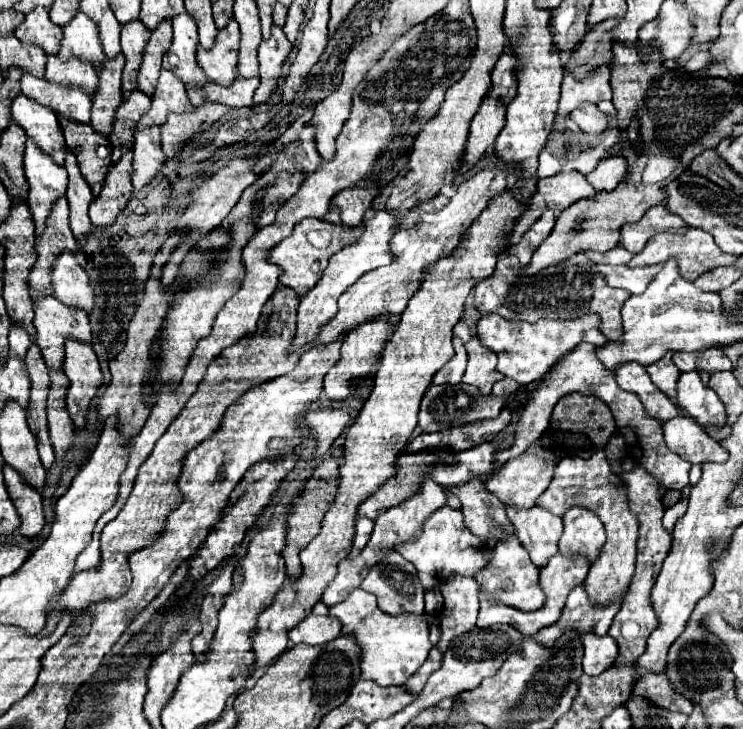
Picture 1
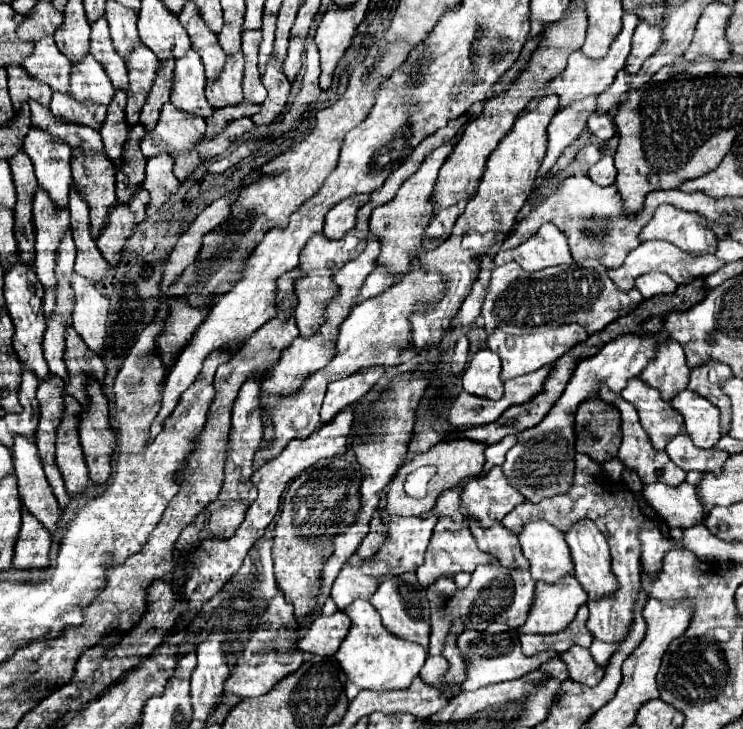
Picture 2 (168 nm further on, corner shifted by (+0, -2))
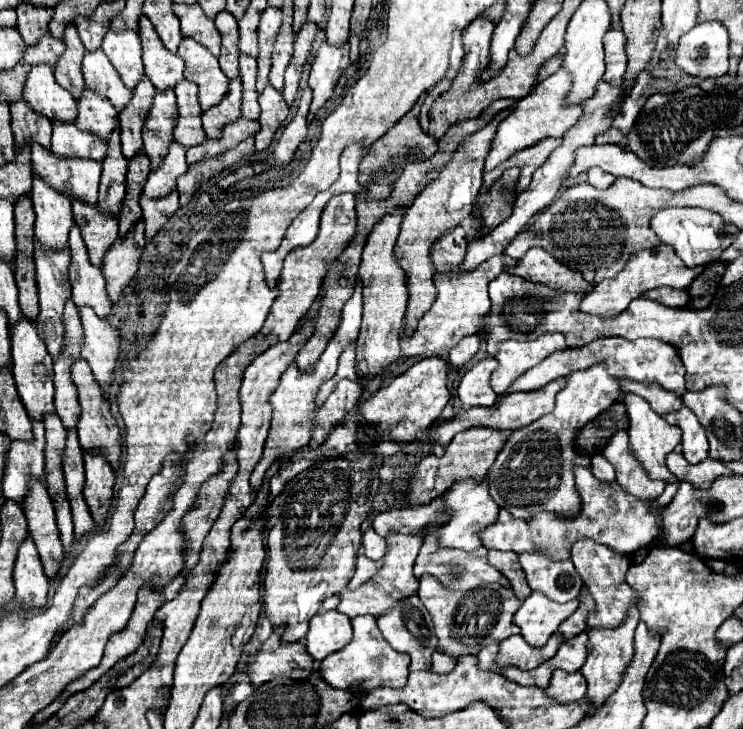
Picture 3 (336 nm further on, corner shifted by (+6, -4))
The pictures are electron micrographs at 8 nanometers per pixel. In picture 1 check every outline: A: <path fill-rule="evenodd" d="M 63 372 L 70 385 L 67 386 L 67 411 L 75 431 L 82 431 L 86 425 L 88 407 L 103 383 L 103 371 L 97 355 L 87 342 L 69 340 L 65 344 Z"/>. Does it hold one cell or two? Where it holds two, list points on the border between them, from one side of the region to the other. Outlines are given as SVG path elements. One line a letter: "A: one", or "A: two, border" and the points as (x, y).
A: one

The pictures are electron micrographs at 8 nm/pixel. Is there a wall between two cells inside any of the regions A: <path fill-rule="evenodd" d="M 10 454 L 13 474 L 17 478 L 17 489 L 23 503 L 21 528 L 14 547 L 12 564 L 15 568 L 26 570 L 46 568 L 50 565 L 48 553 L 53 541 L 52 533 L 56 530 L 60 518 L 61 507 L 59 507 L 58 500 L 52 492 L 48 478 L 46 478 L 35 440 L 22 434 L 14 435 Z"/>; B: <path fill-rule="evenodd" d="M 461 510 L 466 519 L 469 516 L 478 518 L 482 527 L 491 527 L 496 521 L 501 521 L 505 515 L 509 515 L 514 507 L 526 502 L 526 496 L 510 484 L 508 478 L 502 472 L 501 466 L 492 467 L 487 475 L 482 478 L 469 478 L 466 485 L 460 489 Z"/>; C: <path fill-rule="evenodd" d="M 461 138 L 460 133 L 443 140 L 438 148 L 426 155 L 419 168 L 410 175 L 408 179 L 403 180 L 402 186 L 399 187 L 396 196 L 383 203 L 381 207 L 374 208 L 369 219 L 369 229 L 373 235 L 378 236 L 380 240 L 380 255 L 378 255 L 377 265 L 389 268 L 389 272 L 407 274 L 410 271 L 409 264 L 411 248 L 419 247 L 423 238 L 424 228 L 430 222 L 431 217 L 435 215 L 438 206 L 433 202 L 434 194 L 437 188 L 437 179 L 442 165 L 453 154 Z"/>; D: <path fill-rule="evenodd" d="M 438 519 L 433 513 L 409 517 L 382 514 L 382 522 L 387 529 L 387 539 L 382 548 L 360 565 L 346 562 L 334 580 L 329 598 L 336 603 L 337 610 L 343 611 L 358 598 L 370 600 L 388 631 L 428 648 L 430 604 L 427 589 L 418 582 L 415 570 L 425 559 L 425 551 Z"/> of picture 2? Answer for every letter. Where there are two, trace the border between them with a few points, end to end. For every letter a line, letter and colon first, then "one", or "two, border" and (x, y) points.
A: two, border (23, 506), (38, 519), (51, 534)
B: one
C: one
D: two, border (414, 571), (407, 570), (400, 574), (386, 576), (377, 585), (369, 599)

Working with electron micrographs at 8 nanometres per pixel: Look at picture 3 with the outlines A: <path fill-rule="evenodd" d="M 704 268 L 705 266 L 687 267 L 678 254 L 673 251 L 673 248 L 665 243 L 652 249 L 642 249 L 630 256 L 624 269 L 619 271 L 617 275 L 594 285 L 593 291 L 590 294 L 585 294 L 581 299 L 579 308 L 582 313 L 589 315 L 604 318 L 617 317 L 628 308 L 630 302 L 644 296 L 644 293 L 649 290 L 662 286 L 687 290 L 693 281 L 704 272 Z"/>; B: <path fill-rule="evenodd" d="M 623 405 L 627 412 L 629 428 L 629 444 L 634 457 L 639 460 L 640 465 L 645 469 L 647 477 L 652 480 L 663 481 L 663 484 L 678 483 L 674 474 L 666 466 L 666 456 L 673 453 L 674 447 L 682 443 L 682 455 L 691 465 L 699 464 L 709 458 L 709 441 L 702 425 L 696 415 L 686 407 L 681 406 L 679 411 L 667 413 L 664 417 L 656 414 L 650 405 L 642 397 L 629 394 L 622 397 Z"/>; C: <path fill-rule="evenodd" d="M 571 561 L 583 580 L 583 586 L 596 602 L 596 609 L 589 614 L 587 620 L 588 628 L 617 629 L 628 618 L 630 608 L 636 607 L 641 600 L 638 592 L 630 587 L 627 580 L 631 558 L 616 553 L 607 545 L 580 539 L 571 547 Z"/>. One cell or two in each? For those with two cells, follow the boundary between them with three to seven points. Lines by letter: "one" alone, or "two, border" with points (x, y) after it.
A: one
B: two, border (663, 418), (674, 424), (681, 431), (681, 441)
C: one

